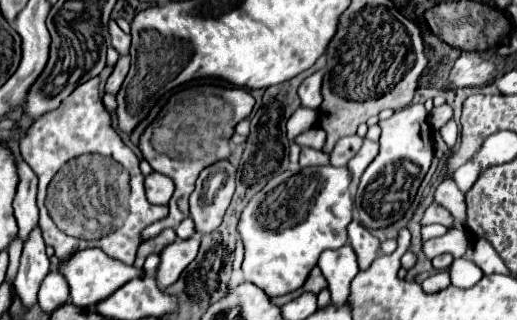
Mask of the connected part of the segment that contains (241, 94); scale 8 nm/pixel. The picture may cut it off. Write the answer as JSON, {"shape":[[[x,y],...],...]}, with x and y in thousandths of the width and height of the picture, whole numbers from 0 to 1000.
{"shape":[[[383,259],[383,266],[360,266],[340,278],[348,291],[360,278],[360,297],[375,309],[375,328],[356,322],[348,297],[333,297],[321,322],[321,341],[298,372],[294,391],[275,416],[271,428],[271,472],[275,491],[290,509],[290,522],[313,547],[325,547],[340,591],[329,622],[329,666],[321,684],[309,684],[282,709],[275,728],[275,747],[302,741],[313,716],[321,709],[340,709],[352,684],[364,678],[364,616],[375,597],[375,572],[387,547],[391,528],[414,516],[418,503],[445,497],[449,466],[445,466],[445,434],[453,422],[453,391],[460,391],[468,372],[476,372],[491,334],[491,303],[484,284],[468,272],[429,272],[429,266],[410,266],[410,259]]]}

